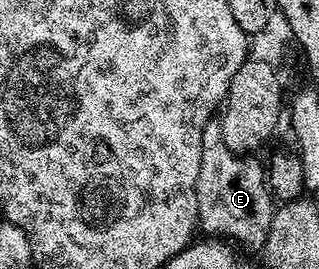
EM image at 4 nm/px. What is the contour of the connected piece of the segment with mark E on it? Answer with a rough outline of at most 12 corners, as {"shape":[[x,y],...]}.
{"shape":[[202,134],[197,226],[261,249],[276,210],[256,160]]}

